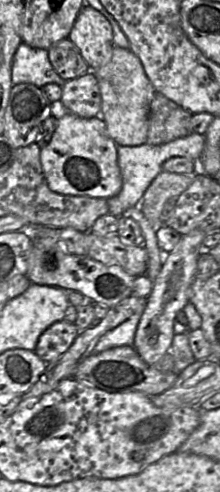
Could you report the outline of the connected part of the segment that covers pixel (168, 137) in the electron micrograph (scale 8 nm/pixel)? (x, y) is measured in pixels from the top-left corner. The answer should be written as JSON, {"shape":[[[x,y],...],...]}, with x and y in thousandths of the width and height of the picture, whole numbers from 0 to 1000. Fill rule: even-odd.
{"shape":[[[709,187],[673,230],[668,291],[732,295],[868,272],[873,232]]]}

